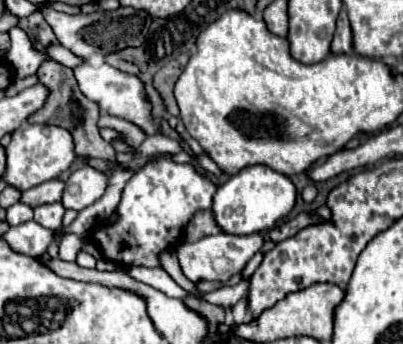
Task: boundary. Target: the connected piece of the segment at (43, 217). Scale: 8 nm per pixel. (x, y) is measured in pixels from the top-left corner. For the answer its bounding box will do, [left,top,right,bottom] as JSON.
[34,202,64,230]

